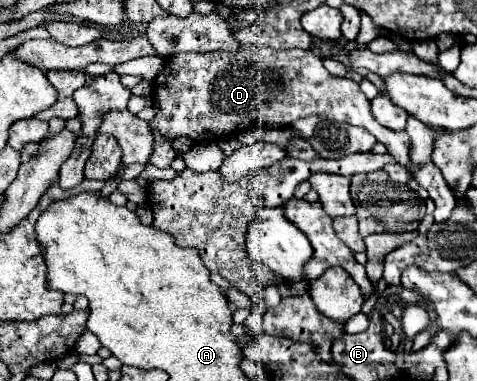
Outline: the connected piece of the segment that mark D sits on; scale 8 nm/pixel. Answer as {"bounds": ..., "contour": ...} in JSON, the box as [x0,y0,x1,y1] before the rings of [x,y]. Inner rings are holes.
{"bounds":[150,46,456,224],"contour":[[[244,46],[240,54],[176,54],[164,62],[164,70],[152,86],[160,112],[150,122],[150,128],[156,128],[170,140],[188,136],[196,144],[218,142],[254,128],[254,122],[266,130],[286,128],[298,118],[316,114],[318,118],[348,122],[372,132],[376,140],[388,148],[388,154],[408,168],[414,174],[414,180],[430,194],[436,204],[434,218],[438,224],[448,220],[456,208],[456,200],[436,164],[426,162],[424,166],[412,166],[410,136],[406,132],[384,130],[384,126],[374,122],[370,102],[362,94],[360,86],[354,80],[330,76],[322,66],[322,60],[310,50],[268,50],[260,46]]]}

